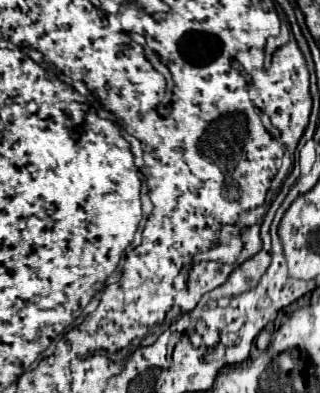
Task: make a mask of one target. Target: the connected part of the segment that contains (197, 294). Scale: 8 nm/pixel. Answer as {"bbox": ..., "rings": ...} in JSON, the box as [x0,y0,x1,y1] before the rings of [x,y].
{"bbox":[178,261,232,313],"rings":[[[214,261],[201,262],[197,266],[193,266],[191,268],[191,274],[187,276],[187,288],[178,291],[181,312],[186,313],[192,311],[197,306],[197,302],[201,300],[203,294],[207,294],[213,288],[225,284],[232,269],[232,266],[229,264],[220,264]]]}

